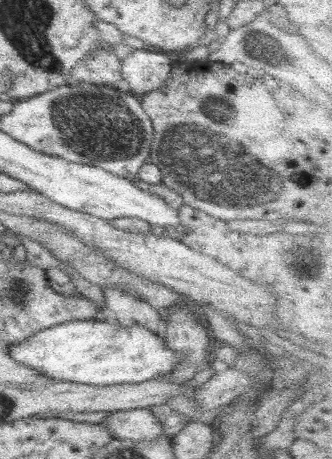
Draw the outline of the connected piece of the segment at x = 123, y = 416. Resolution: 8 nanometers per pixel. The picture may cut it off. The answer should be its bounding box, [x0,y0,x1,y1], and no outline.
[100,409,165,443]

